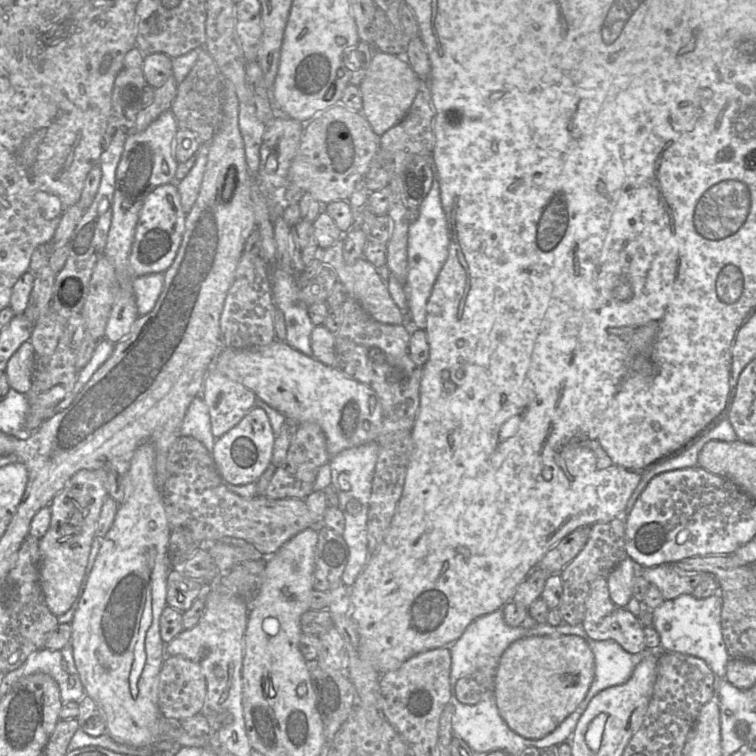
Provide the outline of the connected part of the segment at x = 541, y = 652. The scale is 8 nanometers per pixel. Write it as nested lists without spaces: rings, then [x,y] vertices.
[[[546,635],[520,638],[502,654],[495,675],[494,696],[500,716],[511,730],[527,739],[541,739],[552,732],[585,698],[594,678],[594,654],[580,636]]]

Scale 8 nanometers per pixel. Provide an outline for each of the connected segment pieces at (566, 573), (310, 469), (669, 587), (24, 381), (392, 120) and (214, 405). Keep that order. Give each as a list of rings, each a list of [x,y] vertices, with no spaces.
[[[620,518],[597,522],[590,526],[586,544],[560,572],[563,592],[558,610],[563,622],[572,626],[582,624],[591,583],[600,577],[607,579],[610,572],[628,557],[625,549],[625,530],[625,521]]]
[[[313,422],[298,423],[296,435],[291,443],[285,461],[275,469],[265,495],[270,499],[305,499],[313,490],[319,468],[329,462],[326,437],[321,427]]]
[[[659,565],[651,568],[638,568],[638,574],[643,576],[650,585],[657,587],[665,600],[672,600],[683,594],[692,594],[696,586],[698,586],[706,576],[713,576],[708,573],[685,573],[675,565]]]
[[[31,342],[23,343],[9,359],[5,374],[10,388],[26,394],[32,384],[34,348]]]
[[[374,51],[370,67],[359,88],[362,94],[362,114],[380,137],[407,115],[418,93],[420,78],[404,56]]]
[[[212,367],[205,376],[200,395],[208,406],[216,439],[237,425],[256,406],[257,400],[254,392]]]

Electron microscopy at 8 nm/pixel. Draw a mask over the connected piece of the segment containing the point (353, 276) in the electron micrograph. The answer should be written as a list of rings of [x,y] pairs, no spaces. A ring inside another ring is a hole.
[[[344,235],[330,247],[321,249],[318,253],[318,258],[324,265],[330,265],[334,268],[338,281],[340,281],[347,290],[348,297],[358,301],[376,321],[392,325],[406,324],[408,314],[405,314],[398,308],[390,295],[388,285],[378,274],[377,268],[364,257],[359,258],[354,264],[347,264],[345,262],[343,258],[343,238]]]

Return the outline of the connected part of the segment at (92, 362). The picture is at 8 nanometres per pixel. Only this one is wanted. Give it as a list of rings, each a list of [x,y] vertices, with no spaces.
[[[102,339],[98,341],[93,354],[89,360],[89,362],[79,370],[77,381],[71,390],[71,392],[63,398],[55,407],[55,413],[60,412],[67,408],[84,385],[90,380],[92,375],[96,372],[98,368],[100,368],[105,361],[110,357],[114,349],[113,343],[109,342],[106,339]]]

